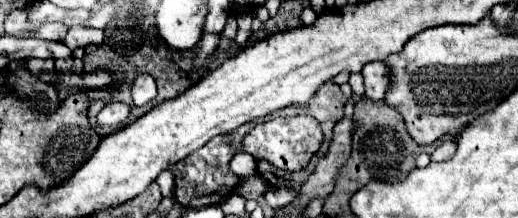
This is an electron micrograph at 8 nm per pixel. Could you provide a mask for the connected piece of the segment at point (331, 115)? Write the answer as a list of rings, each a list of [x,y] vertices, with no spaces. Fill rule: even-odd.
[[[328,81],[326,85],[322,85],[318,89],[318,93],[304,107],[286,107],[272,115],[274,117],[312,115],[320,123],[320,127],[324,127],[326,139],[324,139],[322,151],[326,151],[332,141],[332,135],[334,135],[334,125],[344,117],[344,103],[346,103],[346,97],[340,91],[340,85],[336,85],[334,81]]]

